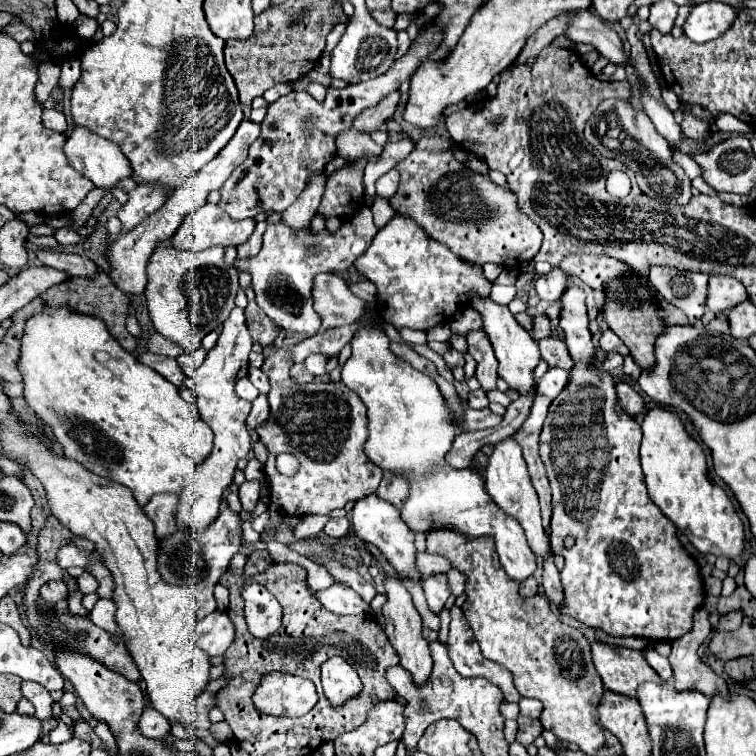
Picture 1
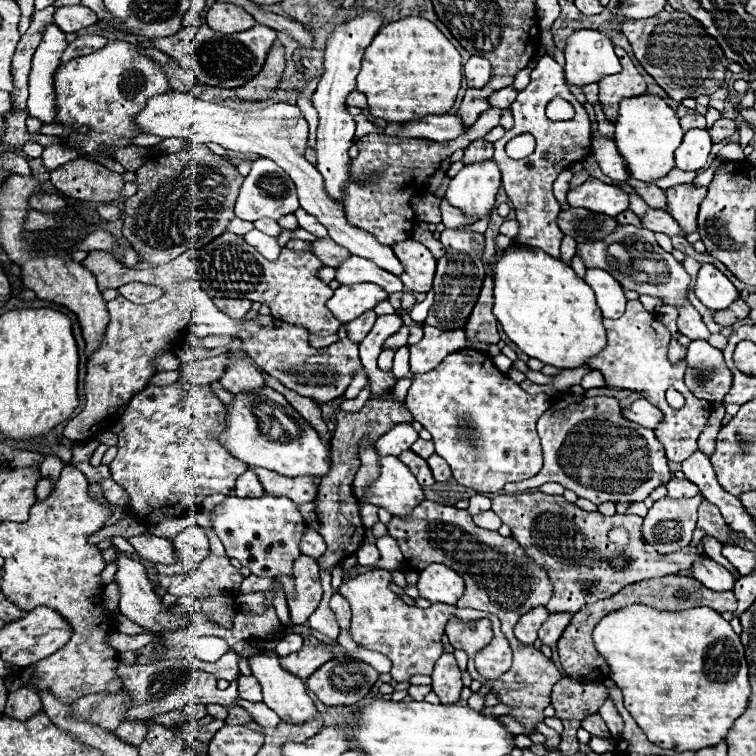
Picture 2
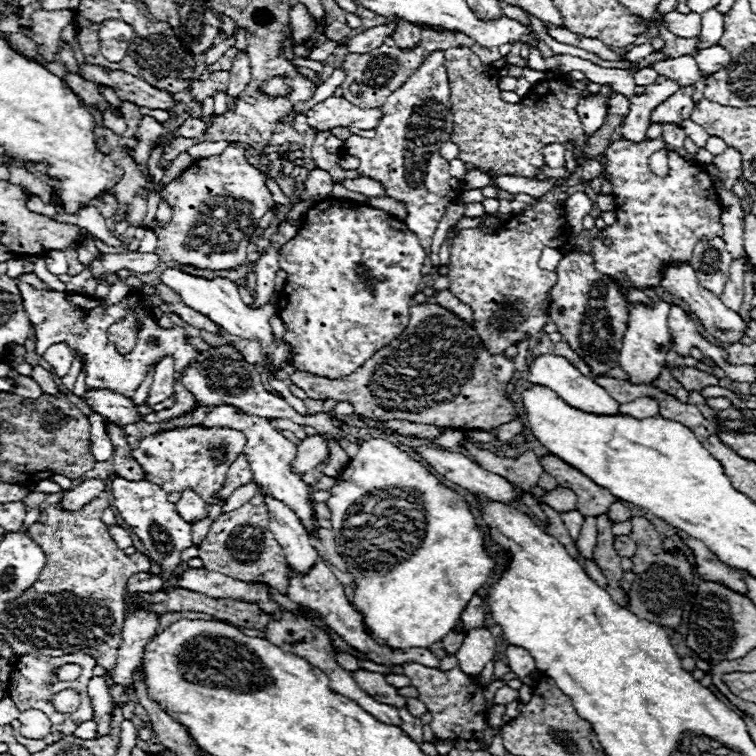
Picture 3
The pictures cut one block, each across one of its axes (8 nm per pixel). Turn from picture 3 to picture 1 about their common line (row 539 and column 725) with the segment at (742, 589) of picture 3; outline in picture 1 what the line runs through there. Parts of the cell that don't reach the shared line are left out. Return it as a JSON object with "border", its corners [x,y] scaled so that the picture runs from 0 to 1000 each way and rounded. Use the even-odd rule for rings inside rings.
{"border":[[[926,804],[918,817],[918,828],[905,844],[889,849],[886,881],[892,889],[892,905],[897,913],[926,913],[934,921],[942,918],[963,918],[963,905],[955,894],[950,894],[939,878],[923,868],[923,857],[942,839],[939,810]]]}

